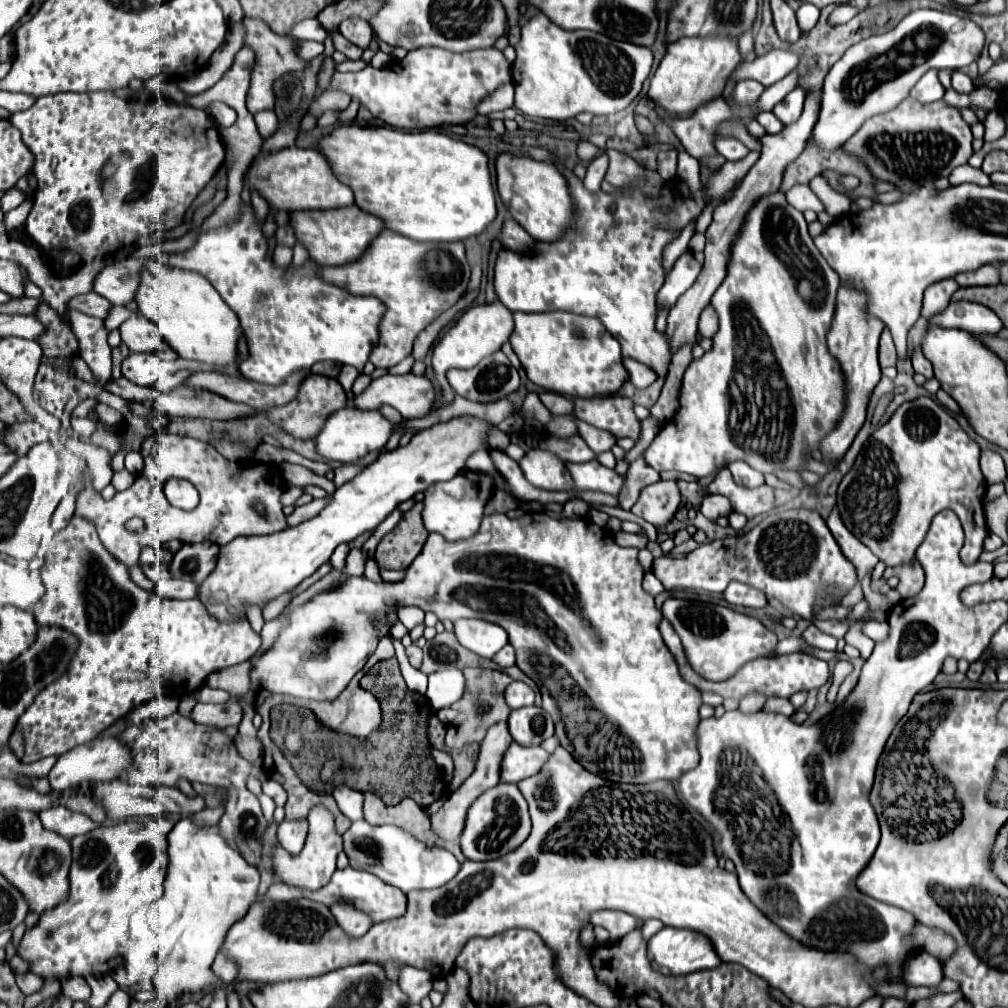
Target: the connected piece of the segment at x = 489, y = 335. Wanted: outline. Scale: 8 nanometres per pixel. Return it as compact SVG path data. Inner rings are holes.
M498 299L494 303L486 303L486 305L474 305L468 311L464 311L464 315L458 319L458 323L444 333L444 337L438 341L438 345L434 347L432 353L432 367L436 373L436 379L442 387L442 405L448 405L454 399L454 391L446 381L446 371L456 367L456 369L470 369L476 367L484 357L492 355L494 351L498 351L502 347L504 341L508 341L510 333L514 329L514 321L512 321L512 311L508 307L504 307Z

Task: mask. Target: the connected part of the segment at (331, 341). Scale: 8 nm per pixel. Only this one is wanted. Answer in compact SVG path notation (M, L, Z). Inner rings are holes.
M242 203L242 213L236 223L200 233L192 249L178 255L162 255L162 261L174 267L202 273L216 287L216 291L222 295L228 307L236 311L242 333L248 339L250 347L250 357L238 367L244 377L268 385L280 385L288 375L292 375L294 371L308 371L316 361L336 361L352 365L362 373L364 363L368 361L372 345L376 343L378 337L378 323L384 313L384 305L376 297L350 295L346 289L324 283L316 275L314 261L308 261L298 271L288 271L288 269L276 269L266 253L268 253L266 237L254 217L254 209Z

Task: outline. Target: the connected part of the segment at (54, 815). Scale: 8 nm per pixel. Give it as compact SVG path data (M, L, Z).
M50 807L46 811L40 811L40 821L46 829L50 829L66 839L72 839L76 835L84 835L84 833L98 827L98 823L94 823L84 813L68 811L62 807Z

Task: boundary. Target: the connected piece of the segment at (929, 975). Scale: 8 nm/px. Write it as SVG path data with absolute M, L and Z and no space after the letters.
M920 953L914 955L904 969L904 981L910 985L910 981L920 981L920 985L932 987L936 989L940 985L940 981L944 979L942 975L942 963L928 955L928 953Z

